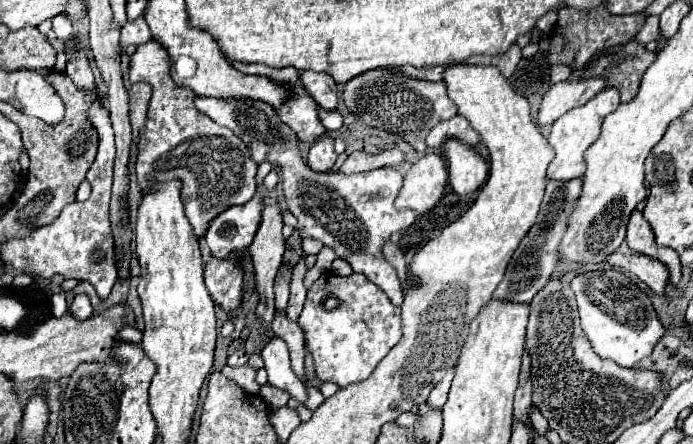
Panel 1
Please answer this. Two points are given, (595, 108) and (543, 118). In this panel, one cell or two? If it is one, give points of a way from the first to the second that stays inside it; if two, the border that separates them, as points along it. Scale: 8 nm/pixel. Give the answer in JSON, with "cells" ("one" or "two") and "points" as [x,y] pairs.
{"cells":"two","points":[[547,129],[556,122],[556,119],[565,115],[570,109],[584,105],[584,103],[587,103],[594,95],[597,95],[607,86]]}

